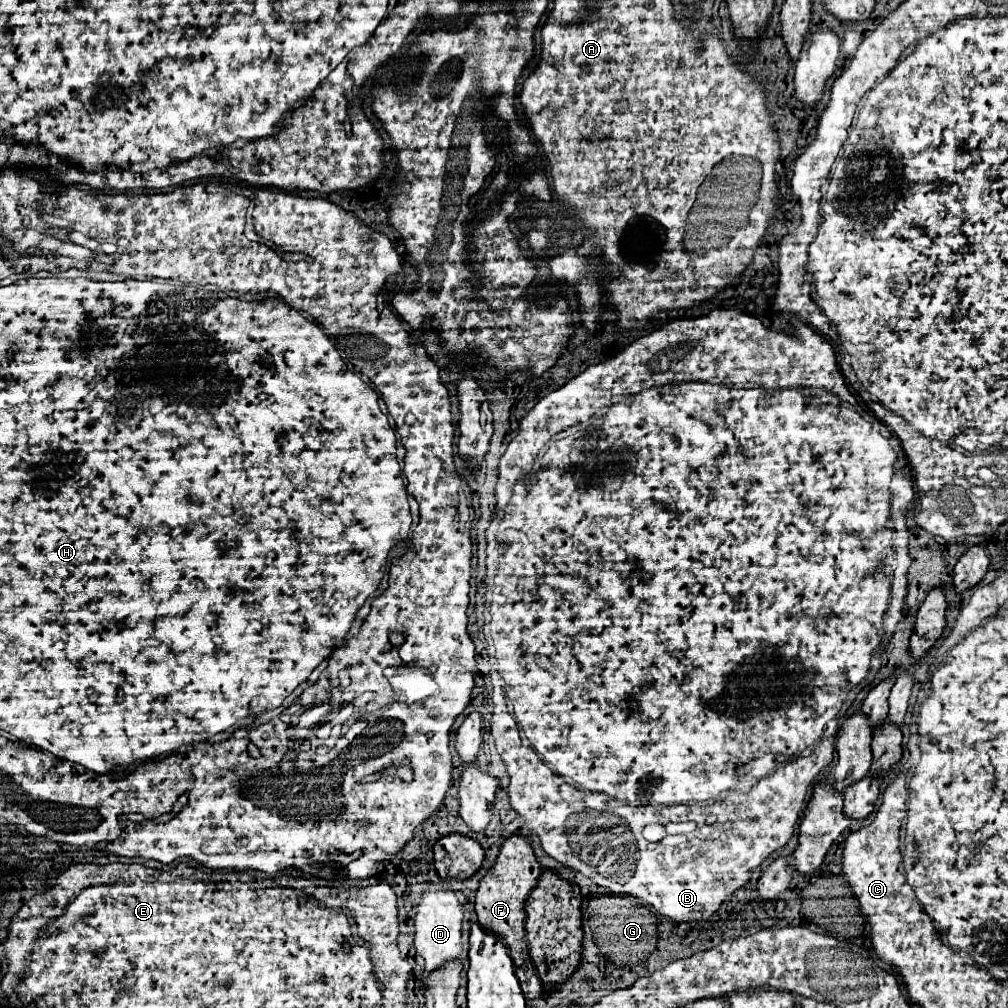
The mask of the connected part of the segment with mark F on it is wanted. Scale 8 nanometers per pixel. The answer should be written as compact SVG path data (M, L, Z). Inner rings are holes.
M513 833L503 839L495 865L479 881L477 899L475 899L475 913L479 917L479 923L483 923L483 927L487 927L489 931L499 931L499 935L503 935L503 943L507 943L507 947L511 951L511 957L513 957L513 963L517 969L517 977L519 977L521 989L527 999L539 997L539 993L543 989L541 981L537 977L535 965L529 959L527 937L525 937L525 909L523 909L525 899L527 899L529 891L535 887L535 881L539 875L541 875L541 865L537 863L535 853L531 849L531 839L521 833Z

